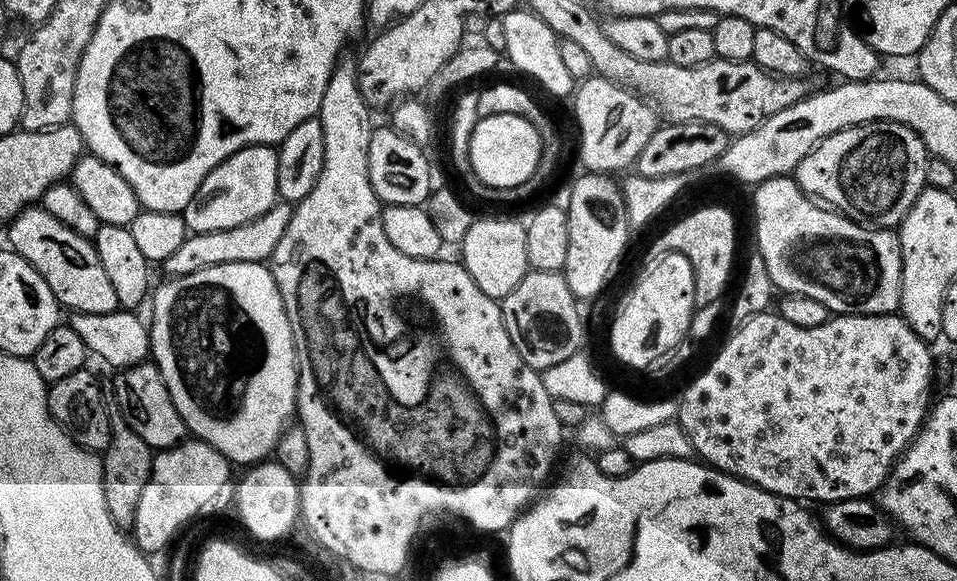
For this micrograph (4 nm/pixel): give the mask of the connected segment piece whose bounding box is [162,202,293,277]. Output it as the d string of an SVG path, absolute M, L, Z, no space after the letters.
M277 202L272 209L242 226L234 226L230 230L214 230L213 232L194 232L185 238L182 246L170 254L162 262L162 268L168 271L169 277L194 274L200 268L209 268L212 264L229 264L230 262L267 261L274 254L274 246L286 234L286 226L290 226L293 205L288 202Z

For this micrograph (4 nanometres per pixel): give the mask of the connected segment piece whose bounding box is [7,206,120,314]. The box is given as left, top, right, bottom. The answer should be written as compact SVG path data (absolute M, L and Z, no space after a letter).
M43 206L25 208L11 219L7 228L11 251L26 258L26 262L42 274L56 301L69 313L110 314L120 308L118 294L102 267L102 258L98 258L95 243L89 237L58 222L58 218Z

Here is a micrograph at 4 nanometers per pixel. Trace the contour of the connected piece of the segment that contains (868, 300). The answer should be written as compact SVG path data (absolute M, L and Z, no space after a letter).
M791 175L775 176L769 180L764 180L761 184L755 185L753 192L756 192L752 196L752 212L756 215L756 245L754 245L754 248L755 251L762 254L762 258L766 262L766 270L770 274L770 282L777 293L814 298L817 302L822 302L822 306L826 306L829 313L846 316L887 316L899 309L900 283L902 282L902 250L900 249L900 237L893 229L869 228L858 223L857 220L842 215L836 209L817 202L799 188Z

